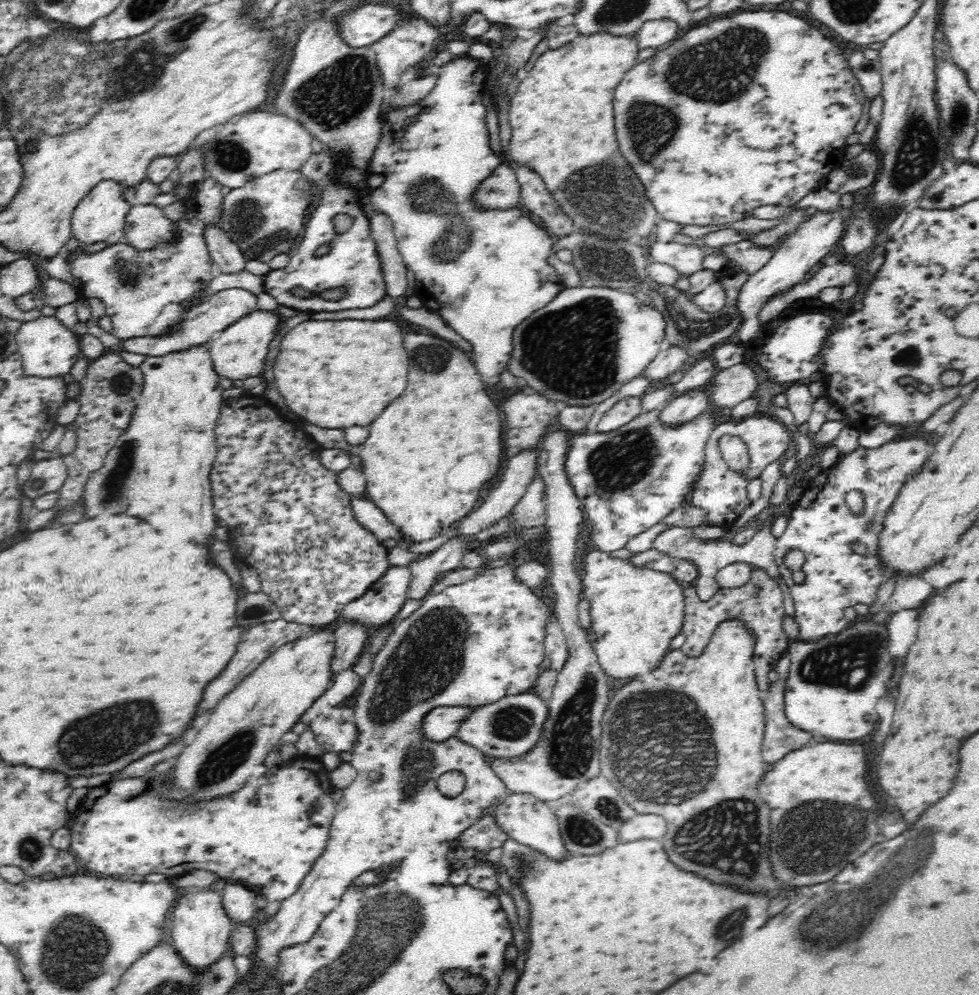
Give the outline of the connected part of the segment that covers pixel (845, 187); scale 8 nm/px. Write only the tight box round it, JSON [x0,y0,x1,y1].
[824,151,882,194]

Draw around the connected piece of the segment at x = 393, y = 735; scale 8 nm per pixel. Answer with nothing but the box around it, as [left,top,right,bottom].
[253,564,552,978]

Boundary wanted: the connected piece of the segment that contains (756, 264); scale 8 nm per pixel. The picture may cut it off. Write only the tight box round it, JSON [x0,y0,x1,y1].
[702,237,772,279]

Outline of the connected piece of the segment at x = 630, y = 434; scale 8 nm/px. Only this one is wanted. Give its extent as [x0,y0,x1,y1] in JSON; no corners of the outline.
[566,409,721,552]

